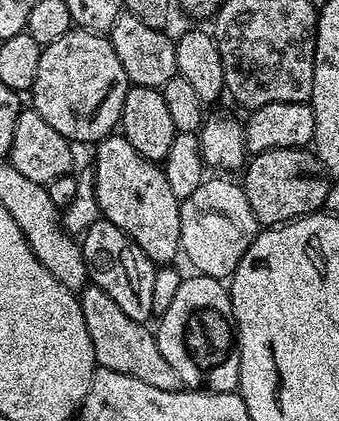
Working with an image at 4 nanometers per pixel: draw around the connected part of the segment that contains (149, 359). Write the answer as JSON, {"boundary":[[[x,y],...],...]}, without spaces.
{"boundary":[[[91,284],[85,285],[78,297],[82,308],[82,320],[86,320],[86,332],[90,332],[90,344],[94,344],[94,356],[97,366],[110,368],[110,372],[122,372],[122,376],[134,376],[134,380],[143,380],[153,388],[179,390],[182,383],[178,372],[166,364],[166,356],[158,352],[155,333],[143,322],[130,320],[102,288]]]}

